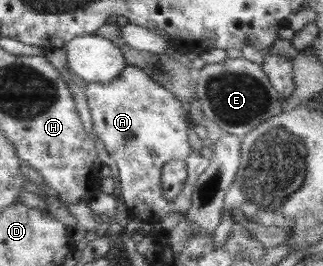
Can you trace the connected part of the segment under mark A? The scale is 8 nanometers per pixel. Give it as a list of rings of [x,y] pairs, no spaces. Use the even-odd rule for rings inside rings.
[[[131,64],[109,84],[87,81],[84,93],[92,112],[94,132],[119,170],[121,193],[130,218],[152,225],[175,212],[185,216],[193,206],[193,190],[199,178],[210,168],[212,159],[193,156],[197,152],[189,144],[189,113],[183,108],[183,101],[151,78],[147,71]],[[175,159],[187,163],[189,179],[181,194],[171,202],[163,191],[162,171],[169,161]]]

